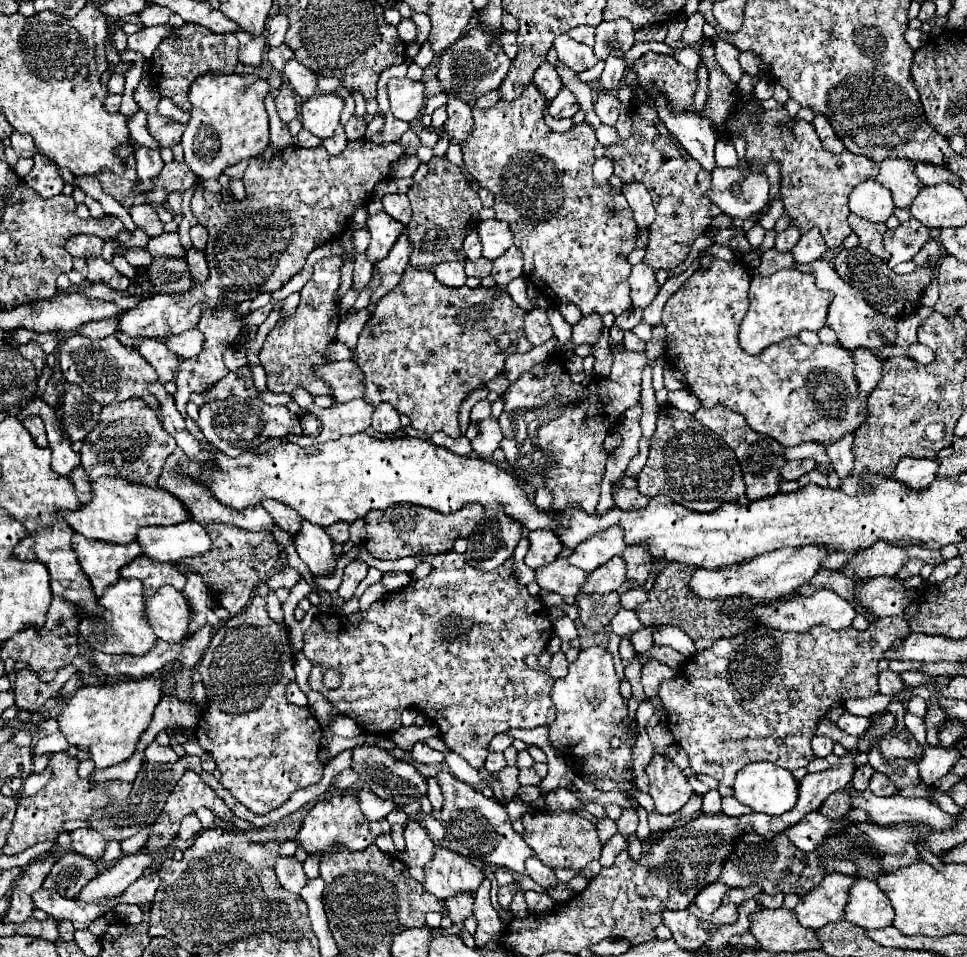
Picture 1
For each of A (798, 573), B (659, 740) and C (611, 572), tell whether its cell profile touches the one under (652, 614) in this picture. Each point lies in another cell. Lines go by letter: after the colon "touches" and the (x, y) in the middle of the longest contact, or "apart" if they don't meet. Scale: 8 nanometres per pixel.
A: touches (715, 599)
B: apart
C: apart

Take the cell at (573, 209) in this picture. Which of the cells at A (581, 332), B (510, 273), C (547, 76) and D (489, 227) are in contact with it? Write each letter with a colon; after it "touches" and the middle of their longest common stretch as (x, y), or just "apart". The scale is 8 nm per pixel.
A: touches (593, 312)
B: touches (522, 257)
C: touches (540, 91)
D: touches (508, 227)

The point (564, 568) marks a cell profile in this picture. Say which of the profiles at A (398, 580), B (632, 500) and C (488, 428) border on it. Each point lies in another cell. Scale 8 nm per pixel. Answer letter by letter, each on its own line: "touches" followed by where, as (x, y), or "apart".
A: apart
B: apart
C: apart

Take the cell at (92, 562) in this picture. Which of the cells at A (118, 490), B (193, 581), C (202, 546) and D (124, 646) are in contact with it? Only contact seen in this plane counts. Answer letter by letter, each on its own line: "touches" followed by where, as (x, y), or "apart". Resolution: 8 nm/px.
A: touches (102, 540)
B: apart
C: touches (139, 545)
D: touches (108, 587)

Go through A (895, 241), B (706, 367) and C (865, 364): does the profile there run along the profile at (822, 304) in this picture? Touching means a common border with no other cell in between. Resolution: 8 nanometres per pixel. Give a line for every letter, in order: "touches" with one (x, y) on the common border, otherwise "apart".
A: apart
B: touches (742, 320)
C: apart

